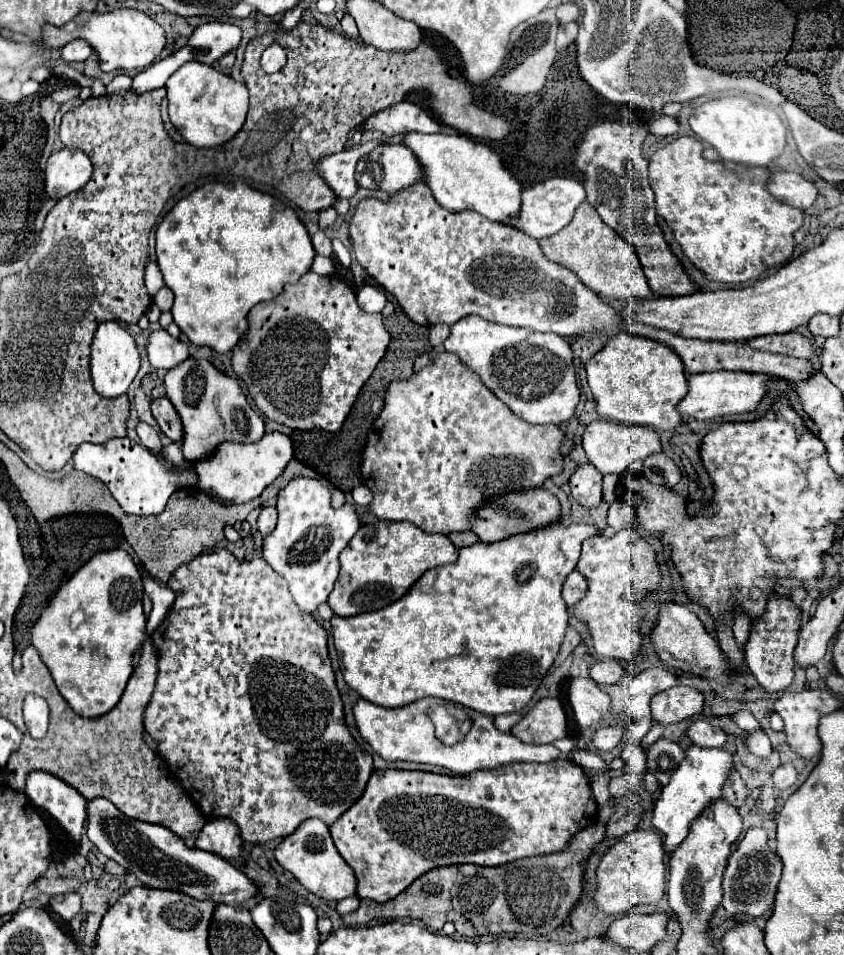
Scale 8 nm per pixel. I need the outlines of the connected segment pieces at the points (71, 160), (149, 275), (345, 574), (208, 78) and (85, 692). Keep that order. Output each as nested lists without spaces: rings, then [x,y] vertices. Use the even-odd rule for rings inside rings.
[[[61,149],[47,159],[45,169],[45,193],[51,199],[63,199],[65,195],[81,189],[91,179],[91,159],[79,149]]]
[[[149,261],[147,267],[145,267],[145,285],[147,285],[147,291],[149,295],[155,295],[165,283],[163,283],[163,275],[157,267],[155,261]]]
[[[377,521],[363,525],[339,559],[341,573],[329,595],[329,605],[335,615],[351,617],[395,603],[425,571],[453,563],[457,559],[457,549],[447,535],[425,533],[407,521]]]
[[[199,61],[183,63],[165,83],[169,99],[169,117],[181,137],[193,147],[217,147],[233,139],[243,123],[249,109],[247,87],[229,75],[217,71],[211,65]]]
[[[117,547],[117,549],[109,549],[109,551],[101,551],[101,553],[93,555],[85,565],[81,565],[81,567],[57,589],[57,593],[53,595],[53,599],[51,599],[49,605],[43,609],[41,617],[37,619],[37,623],[35,623],[33,629],[31,629],[31,643],[33,643],[33,647],[39,651],[43,663],[49,667],[49,671],[51,671],[51,675],[53,675],[53,679],[55,679],[55,685],[57,685],[59,693],[61,693],[63,699],[71,705],[71,709],[73,709],[77,715],[81,715],[81,717],[99,717],[99,715],[109,713],[109,711],[119,703],[121,693],[123,693],[123,689],[125,689],[125,685],[127,685],[127,681],[129,681],[129,677],[131,677],[131,673],[133,673],[133,655],[135,655],[135,651],[145,643],[145,637],[147,637],[145,625],[147,625],[147,621],[145,621],[145,613],[143,613],[143,581],[141,581],[141,575],[139,575],[137,565],[133,563],[131,555],[129,555],[125,549]],[[75,611],[83,611],[85,621],[83,621],[77,629],[71,629],[71,615],[73,615]]]

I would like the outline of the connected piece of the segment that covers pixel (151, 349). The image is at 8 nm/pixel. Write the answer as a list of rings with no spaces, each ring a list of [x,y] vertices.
[[[165,329],[153,331],[149,335],[149,343],[147,343],[147,353],[149,353],[149,361],[155,369],[173,369],[175,365],[179,365],[181,361],[185,361],[189,357],[187,345],[179,339],[173,339]]]

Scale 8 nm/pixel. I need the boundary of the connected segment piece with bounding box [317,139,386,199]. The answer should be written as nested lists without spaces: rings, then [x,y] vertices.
[[[385,139],[363,141],[355,149],[347,149],[347,151],[323,157],[317,163],[317,171],[325,179],[325,183],[337,193],[337,197],[351,199],[359,189],[357,179],[355,179],[355,165],[357,165],[359,157],[369,154],[374,148],[385,142]]]

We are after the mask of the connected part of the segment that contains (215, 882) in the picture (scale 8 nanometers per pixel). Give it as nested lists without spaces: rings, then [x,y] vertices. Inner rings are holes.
[[[99,797],[87,803],[87,837],[93,845],[109,859],[117,861],[129,873],[135,873],[137,879],[155,889],[171,889],[191,895],[195,899],[213,899],[231,907],[251,909],[263,897],[257,885],[235,865],[225,861],[215,853],[201,849],[189,849],[181,837],[177,837],[167,827],[159,827],[145,821],[135,821],[123,815],[113,803]]]

